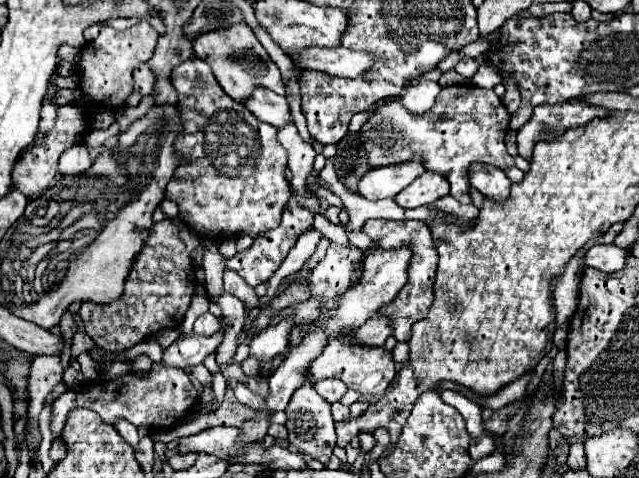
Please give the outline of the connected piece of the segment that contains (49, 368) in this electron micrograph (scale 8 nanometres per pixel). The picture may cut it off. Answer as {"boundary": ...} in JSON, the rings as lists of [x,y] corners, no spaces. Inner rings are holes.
{"boundary":[[[36,355],[32,359],[30,371],[30,409],[28,409],[28,431],[26,431],[26,445],[28,451],[36,451],[40,447],[42,435],[38,429],[38,415],[44,407],[46,395],[52,391],[54,385],[62,381],[62,363],[60,355]]]}

